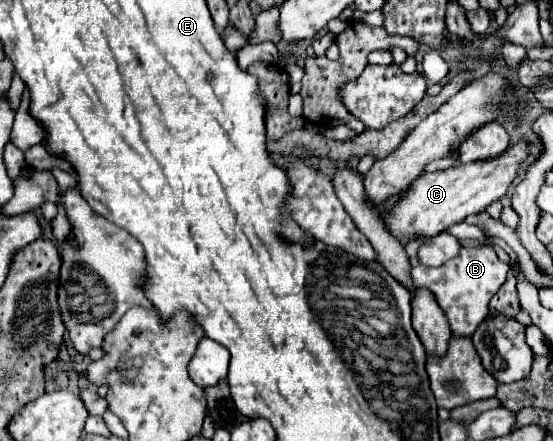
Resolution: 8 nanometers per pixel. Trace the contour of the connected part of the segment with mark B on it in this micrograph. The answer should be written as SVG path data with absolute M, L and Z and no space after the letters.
M481 244L475 248L461 248L459 256L445 262L437 268L427 266L415 266L411 270L411 280L415 286L429 288L443 312L449 318L453 334L471 336L475 328L489 316L489 300L495 296L495 292L501 288L509 274L509 268L505 262L501 262L489 244Z

